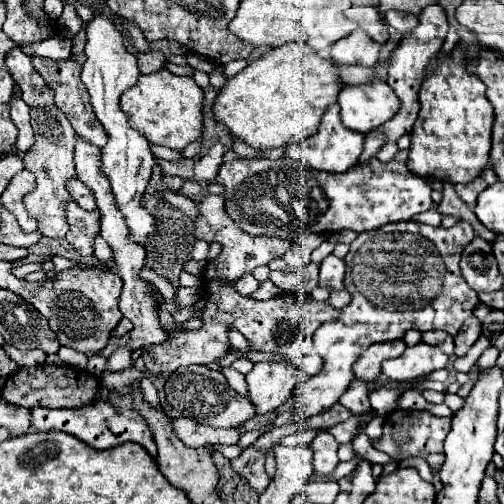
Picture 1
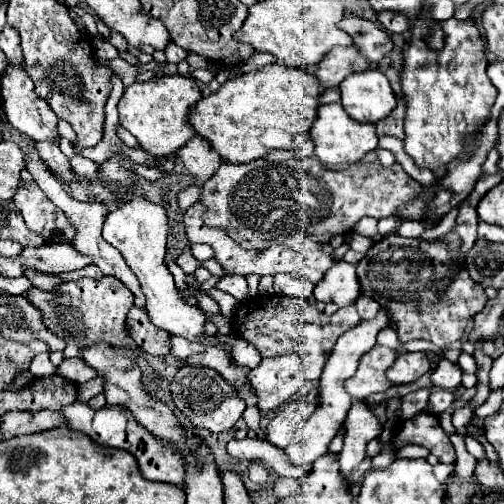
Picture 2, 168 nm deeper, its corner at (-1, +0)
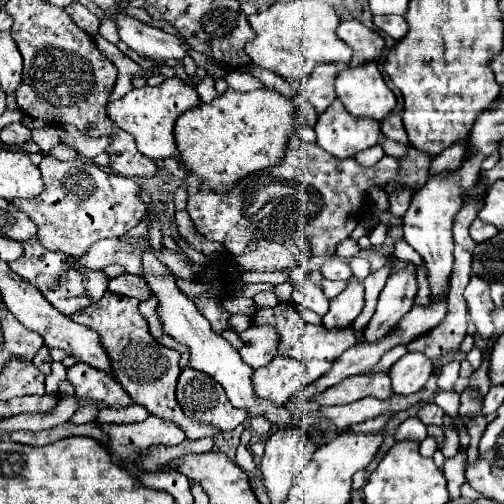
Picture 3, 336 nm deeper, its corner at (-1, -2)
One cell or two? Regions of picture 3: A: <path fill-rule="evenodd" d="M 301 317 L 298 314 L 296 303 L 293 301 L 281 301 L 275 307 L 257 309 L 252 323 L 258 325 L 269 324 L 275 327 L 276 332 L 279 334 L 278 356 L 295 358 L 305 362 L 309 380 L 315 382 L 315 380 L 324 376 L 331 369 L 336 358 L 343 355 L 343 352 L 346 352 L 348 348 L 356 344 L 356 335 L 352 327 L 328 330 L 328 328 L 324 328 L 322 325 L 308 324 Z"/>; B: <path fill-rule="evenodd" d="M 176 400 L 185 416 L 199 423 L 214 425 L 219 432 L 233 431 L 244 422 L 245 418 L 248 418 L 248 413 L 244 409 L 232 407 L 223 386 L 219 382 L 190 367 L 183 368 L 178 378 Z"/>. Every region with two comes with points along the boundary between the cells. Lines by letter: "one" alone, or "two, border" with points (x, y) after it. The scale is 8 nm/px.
A: one
B: one

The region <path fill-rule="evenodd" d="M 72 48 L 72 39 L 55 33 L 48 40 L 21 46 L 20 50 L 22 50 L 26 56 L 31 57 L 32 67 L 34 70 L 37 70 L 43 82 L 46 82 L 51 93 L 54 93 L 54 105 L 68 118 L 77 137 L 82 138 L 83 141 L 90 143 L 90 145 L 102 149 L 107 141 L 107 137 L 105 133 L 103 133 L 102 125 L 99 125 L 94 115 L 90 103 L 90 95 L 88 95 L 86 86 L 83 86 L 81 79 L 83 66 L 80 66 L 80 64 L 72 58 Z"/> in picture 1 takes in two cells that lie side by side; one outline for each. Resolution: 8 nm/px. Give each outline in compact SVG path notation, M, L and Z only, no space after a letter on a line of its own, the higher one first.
M55 33L48 40L42 42L21 46L20 50L26 54L26 56L42 56L52 60L68 60L72 58L73 40L68 39Z
M32 56L31 65L34 70L37 70L43 82L46 82L51 93L54 93L54 105L68 118L77 137L102 149L107 137L103 133L102 125L99 125L94 115L86 86L83 86L81 79L83 66L80 66L74 58L59 61L43 58L42 56Z

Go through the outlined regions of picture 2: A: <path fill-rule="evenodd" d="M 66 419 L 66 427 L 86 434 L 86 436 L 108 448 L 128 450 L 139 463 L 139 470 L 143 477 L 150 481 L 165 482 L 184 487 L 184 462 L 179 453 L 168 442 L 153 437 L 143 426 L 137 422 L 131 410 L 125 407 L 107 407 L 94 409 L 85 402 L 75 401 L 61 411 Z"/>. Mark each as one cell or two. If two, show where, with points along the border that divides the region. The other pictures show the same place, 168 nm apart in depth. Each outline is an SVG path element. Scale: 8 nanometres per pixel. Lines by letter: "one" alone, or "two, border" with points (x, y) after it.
A: one

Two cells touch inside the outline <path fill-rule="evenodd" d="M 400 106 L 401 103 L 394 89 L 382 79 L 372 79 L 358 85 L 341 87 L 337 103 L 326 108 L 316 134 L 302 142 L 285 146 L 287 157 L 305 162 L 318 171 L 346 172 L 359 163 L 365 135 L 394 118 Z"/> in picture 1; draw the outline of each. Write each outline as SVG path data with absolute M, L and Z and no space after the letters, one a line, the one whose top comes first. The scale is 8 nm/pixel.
M382 79L341 87L337 104L346 128L363 135L394 118L401 106L394 89Z
M337 103L328 106L322 115L316 134L302 142L285 146L287 157L305 162L315 170L330 173L346 172L350 167L357 165L361 159L365 135L346 128L346 125L342 123L340 110L340 105Z

